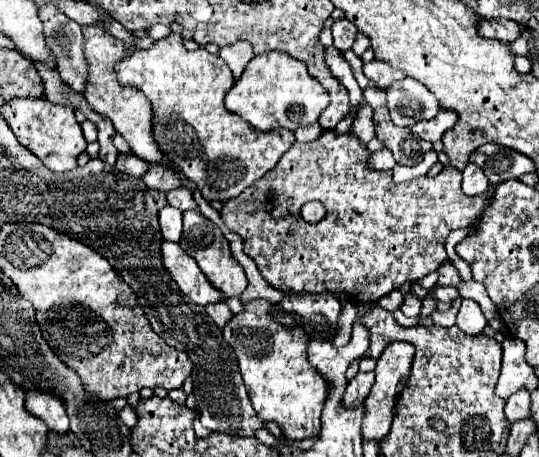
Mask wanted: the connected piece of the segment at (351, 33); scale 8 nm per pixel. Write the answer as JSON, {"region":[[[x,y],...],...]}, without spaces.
{"region":[[[338,19],[338,21],[334,21],[334,25],[332,25],[334,47],[344,53],[346,49],[352,47],[352,43],[354,43],[354,39],[356,39],[356,33],[358,33],[358,29],[356,29],[348,19]]]}

